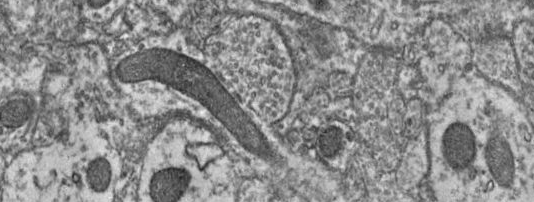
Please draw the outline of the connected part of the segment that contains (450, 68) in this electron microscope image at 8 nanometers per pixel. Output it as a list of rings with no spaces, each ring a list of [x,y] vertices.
[[[447,18],[431,20],[421,30],[421,33],[424,39],[424,48],[417,68],[421,80],[429,86],[435,97],[441,101],[449,93],[453,80],[472,66],[472,43],[456,31]]]

